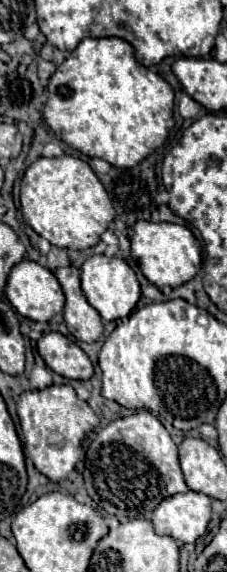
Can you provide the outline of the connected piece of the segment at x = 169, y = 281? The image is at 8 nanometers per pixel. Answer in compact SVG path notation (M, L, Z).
M136 223L132 235L132 257L138 259L138 267L142 275L160 287L180 287L182 283L190 281L202 267L202 253L200 243L192 235L192 231L184 225L174 223Z

